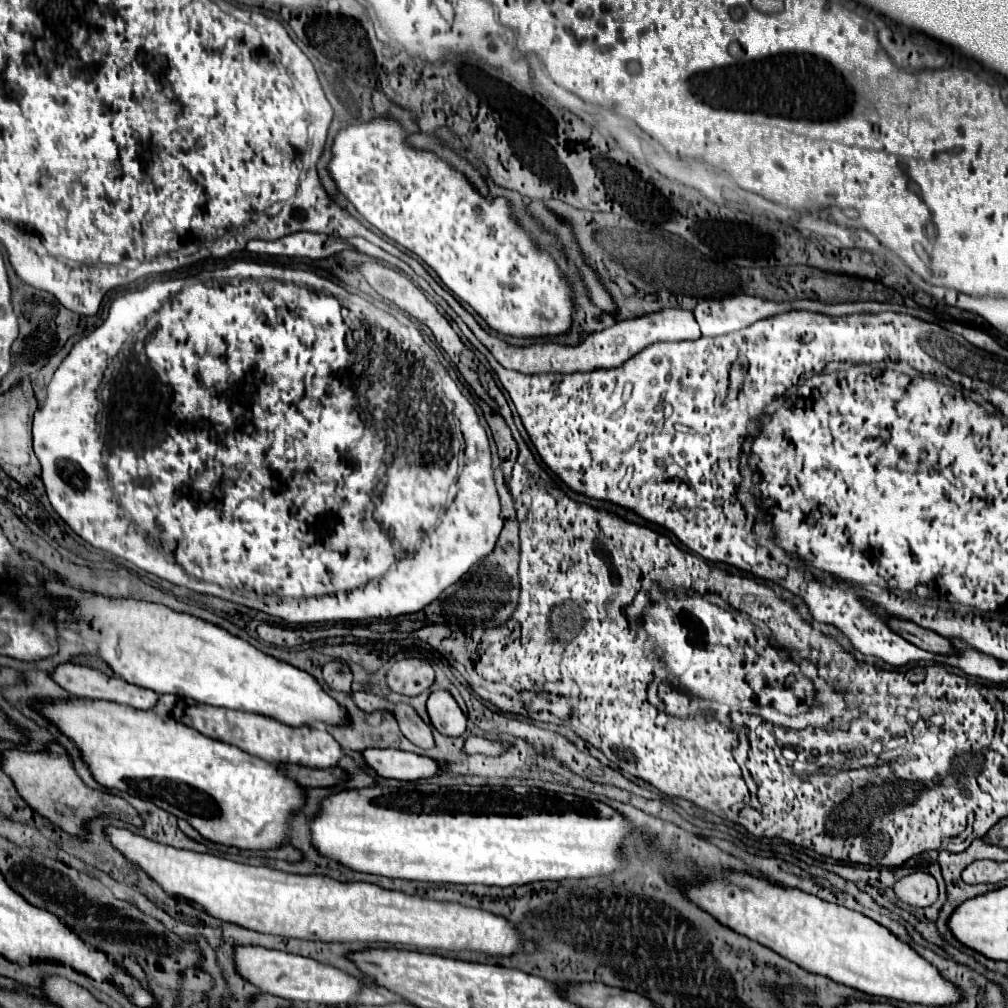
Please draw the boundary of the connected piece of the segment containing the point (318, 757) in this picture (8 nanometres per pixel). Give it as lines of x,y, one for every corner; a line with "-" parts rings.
180,699
174,709
172,717
210,739
218,739
238,749
260,757
270,763
296,763
314,769
334,767
342,757
340,745
326,729
288,729
288,725
280,725
280,721
272,721
270,717
260,717
260,713
236,713
234,709
212,709
212,705
200,705
196,701

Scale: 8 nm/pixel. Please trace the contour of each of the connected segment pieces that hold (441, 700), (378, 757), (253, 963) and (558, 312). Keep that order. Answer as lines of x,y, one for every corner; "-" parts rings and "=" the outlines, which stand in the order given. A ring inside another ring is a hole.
434,691
428,699
428,715
432,725
448,737
460,737
466,731
466,715
448,691
=
366,749
364,761
370,769
376,771
380,777
388,779
402,779
402,781
416,781
430,775
438,775
438,765
422,755
396,751
396,749
=
236,945
234,949
236,973
258,987
262,993
270,993
282,999
316,1001
318,1005
354,1005
356,993
362,989
360,981
332,965
322,965
308,957
296,957
292,953
280,953
254,945
=
374,119
370,123
360,123
360,125
352,125
352,127
346,127
342,129
336,139
334,139
334,145
332,145
332,161
328,165
330,169
330,175
334,177
338,189
350,199
350,203
358,209
358,213
370,223
374,225
378,231
382,231
386,237
390,237
392,241
396,241
398,245
402,245
404,249
412,251
414,255
418,255
420,259
424,259
436,273
438,277
442,279
442,283
462,301
466,301
470,307
474,307
474,311
484,317
484,321
500,331
500,333
506,333
506,335
512,335
512,337
546,337
546,335
562,335
570,329
572,325
572,297
570,297
570,287
568,283
564,281
562,273
558,271
556,263
550,259
548,253
540,251
536,247
536,243
530,239
528,233
524,233
514,221
512,221
512,215
508,211
508,199
504,197
498,197
498,199
492,199
492,197
482,197
468,181
464,175
452,171
442,159
438,159
434,153
426,153
426,151
416,151
412,147
408,147
404,141
406,141
406,133
404,129
396,123
396,121
390,121
390,119

